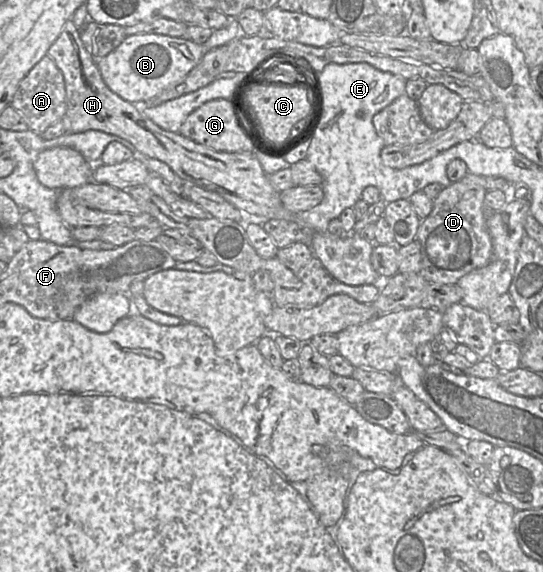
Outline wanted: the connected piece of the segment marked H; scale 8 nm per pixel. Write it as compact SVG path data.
M71 19L67 20L47 52L64 78L67 133L99 130L121 137L130 142L137 152L166 163L180 178L217 193L252 221L260 224L272 219L300 221L299 215L283 206L280 192L269 181L256 152L216 151L179 133L162 129L143 114L145 105L125 101L108 88L79 35L80 28Z

